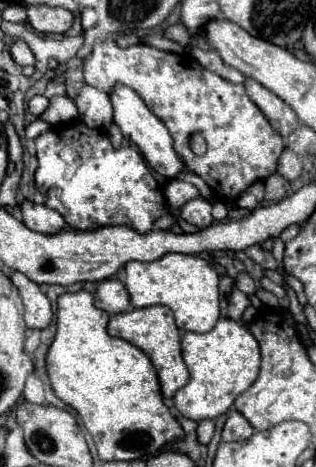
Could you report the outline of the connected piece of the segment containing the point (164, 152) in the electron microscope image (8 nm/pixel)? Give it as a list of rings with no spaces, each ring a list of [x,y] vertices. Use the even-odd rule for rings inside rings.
[[[122,83],[114,85],[114,89],[110,91],[110,101],[114,107],[114,123],[120,127],[122,135],[140,149],[140,153],[144,155],[144,159],[156,173],[166,175],[168,179],[174,179],[182,171],[182,163],[180,163],[178,155],[174,153],[172,137],[168,133],[168,129],[164,127],[164,123],[144,105],[144,101],[130,87],[126,87]]]

